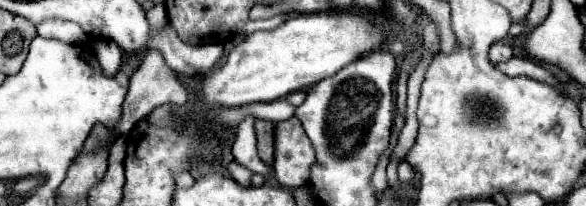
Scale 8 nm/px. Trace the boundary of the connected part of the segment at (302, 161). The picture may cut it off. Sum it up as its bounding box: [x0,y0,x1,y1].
[274,117,314,187]

